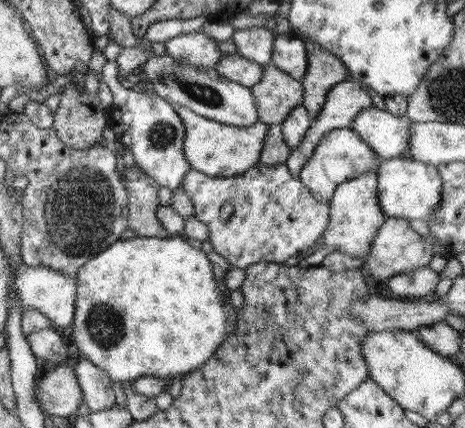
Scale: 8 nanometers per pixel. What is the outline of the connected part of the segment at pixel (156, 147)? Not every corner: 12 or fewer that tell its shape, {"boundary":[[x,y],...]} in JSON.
{"boundary":[[101,74],[108,127],[142,171],[174,190],[192,169],[178,111],[149,86]]}

